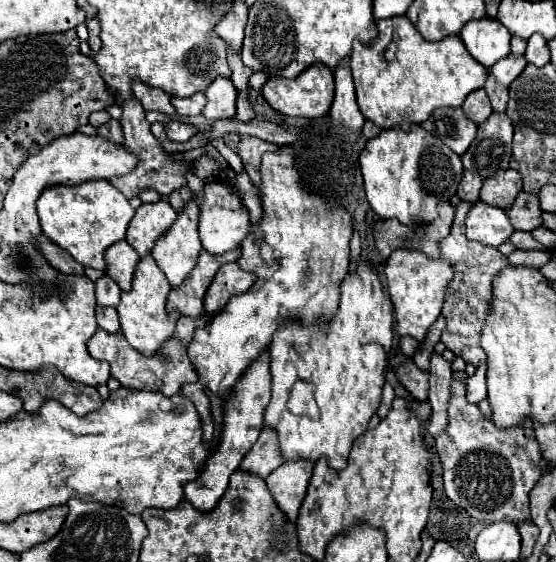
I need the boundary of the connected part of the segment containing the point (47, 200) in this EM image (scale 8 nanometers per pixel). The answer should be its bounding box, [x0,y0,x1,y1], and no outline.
[36,181,134,269]

